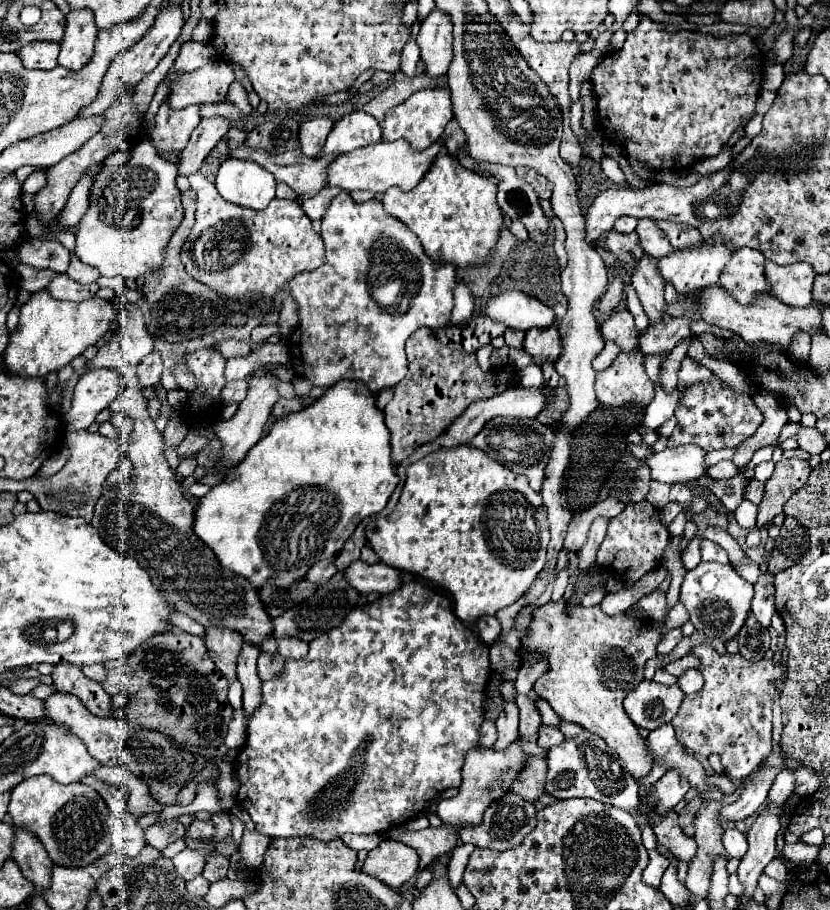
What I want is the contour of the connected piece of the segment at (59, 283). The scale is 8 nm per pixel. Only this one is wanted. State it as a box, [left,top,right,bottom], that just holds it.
[48,274,100,302]

